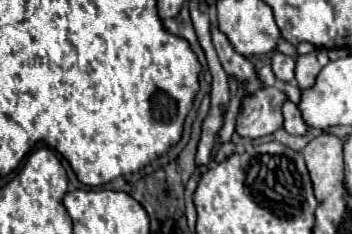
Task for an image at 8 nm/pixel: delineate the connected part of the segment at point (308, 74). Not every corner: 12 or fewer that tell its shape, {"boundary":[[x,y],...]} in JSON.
{"boundary":[[327,49],[295,57],[295,79],[301,89],[311,87],[329,63]]}

